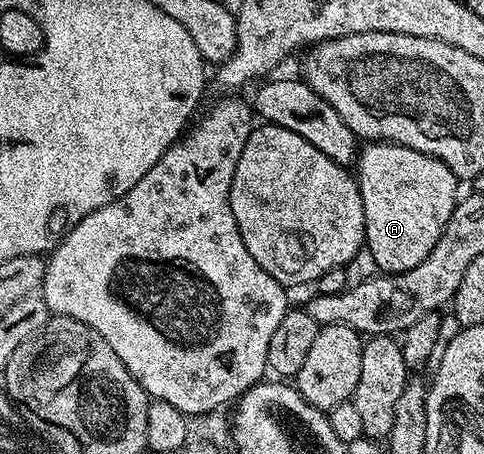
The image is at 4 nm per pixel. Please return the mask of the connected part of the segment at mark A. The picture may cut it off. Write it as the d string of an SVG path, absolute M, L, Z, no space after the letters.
M377 141L365 144L359 150L354 176L356 184L360 186L364 208L364 243L371 255L374 255L379 272L401 273L418 267L418 263L422 263L422 259L426 259L426 255L434 251L456 206L458 178L454 171L450 171L446 163L430 155L422 155L422 151L414 151L405 145L394 145L387 141Z

